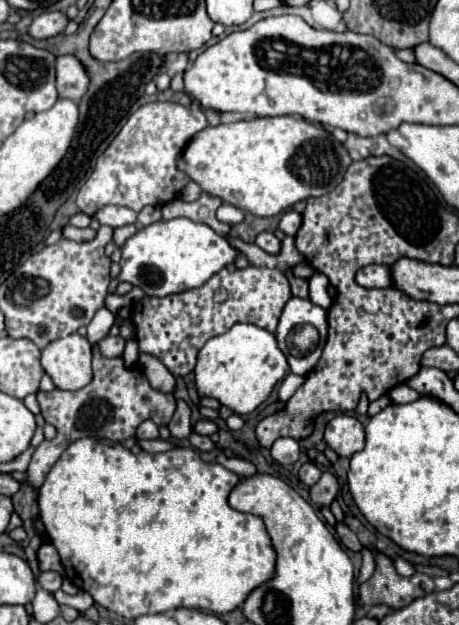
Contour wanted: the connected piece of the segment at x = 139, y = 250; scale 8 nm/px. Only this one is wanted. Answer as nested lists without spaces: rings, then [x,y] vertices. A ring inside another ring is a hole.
[[[184,217],[170,221],[156,221],[132,235],[122,247],[120,275],[110,281],[116,289],[120,283],[140,287],[150,297],[166,297],[204,285],[214,273],[228,263],[234,263],[238,251],[208,225]]]

